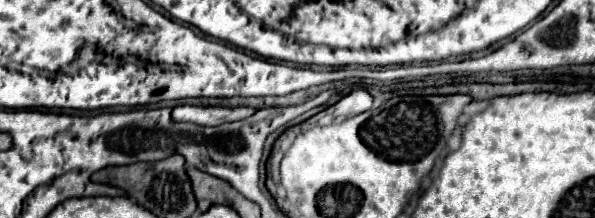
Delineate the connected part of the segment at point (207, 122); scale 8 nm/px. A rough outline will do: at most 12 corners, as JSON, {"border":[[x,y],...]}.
{"border":[[176,106],[172,120],[220,126],[252,116],[254,108]]}

